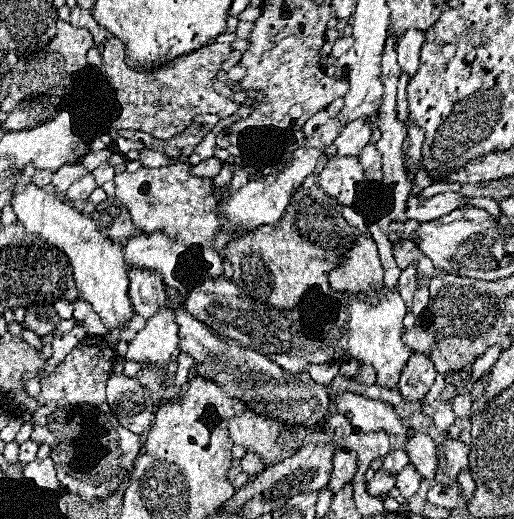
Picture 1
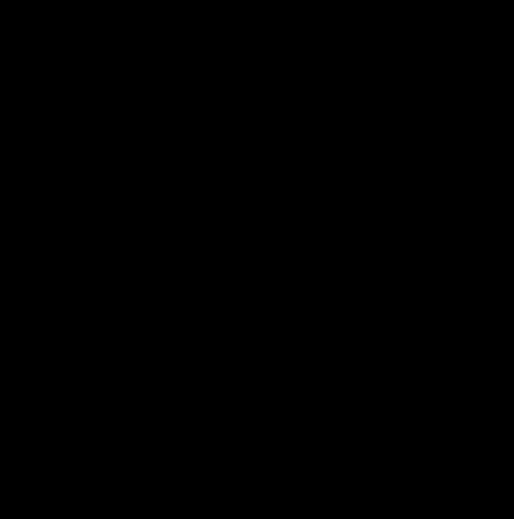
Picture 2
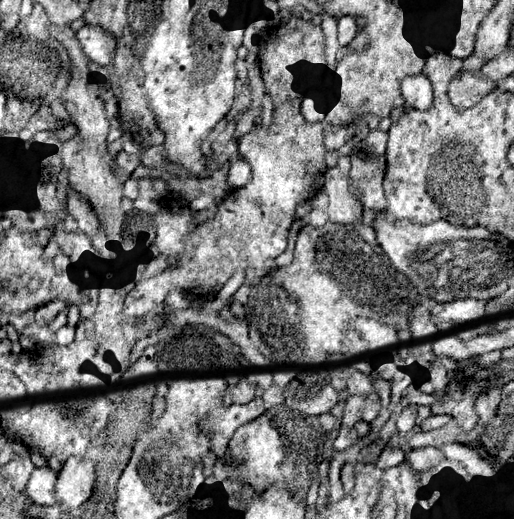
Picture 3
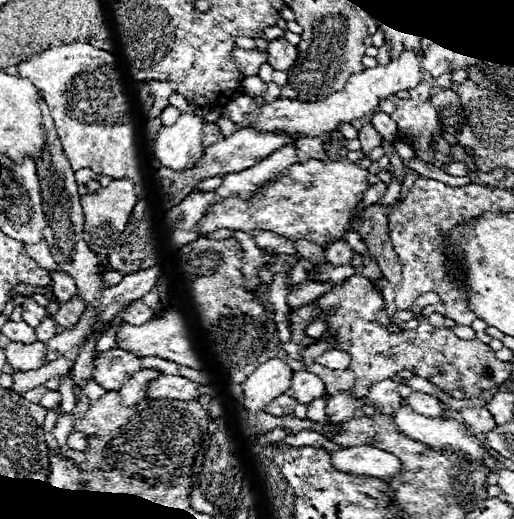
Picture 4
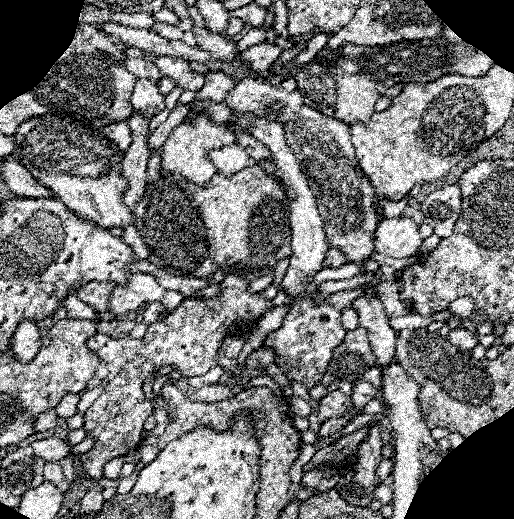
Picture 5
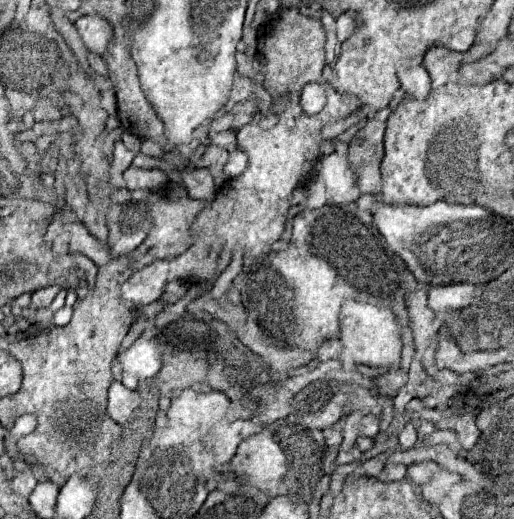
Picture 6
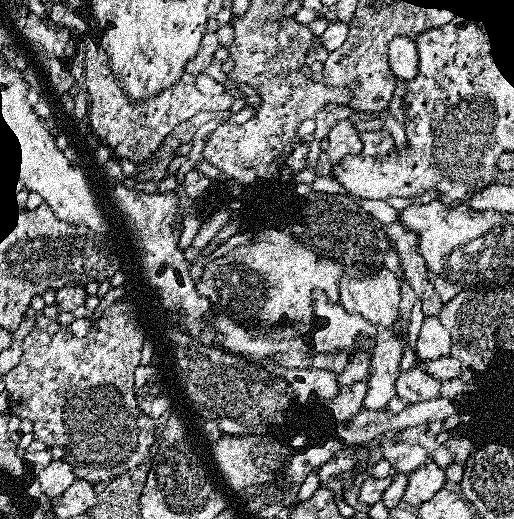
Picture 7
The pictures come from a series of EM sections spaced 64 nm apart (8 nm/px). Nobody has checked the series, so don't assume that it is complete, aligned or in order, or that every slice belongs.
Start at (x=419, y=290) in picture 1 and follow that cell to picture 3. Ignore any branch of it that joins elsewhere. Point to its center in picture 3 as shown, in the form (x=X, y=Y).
(x=446, y=346)

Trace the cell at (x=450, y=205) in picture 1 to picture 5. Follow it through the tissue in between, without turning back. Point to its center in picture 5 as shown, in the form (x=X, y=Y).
(x=19, y=180)

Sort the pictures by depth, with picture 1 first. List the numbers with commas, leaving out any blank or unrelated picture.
1, 4, 7, 5, 6, 3

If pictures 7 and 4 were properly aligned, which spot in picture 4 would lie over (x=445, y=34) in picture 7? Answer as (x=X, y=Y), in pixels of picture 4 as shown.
(x=363, y=510)

